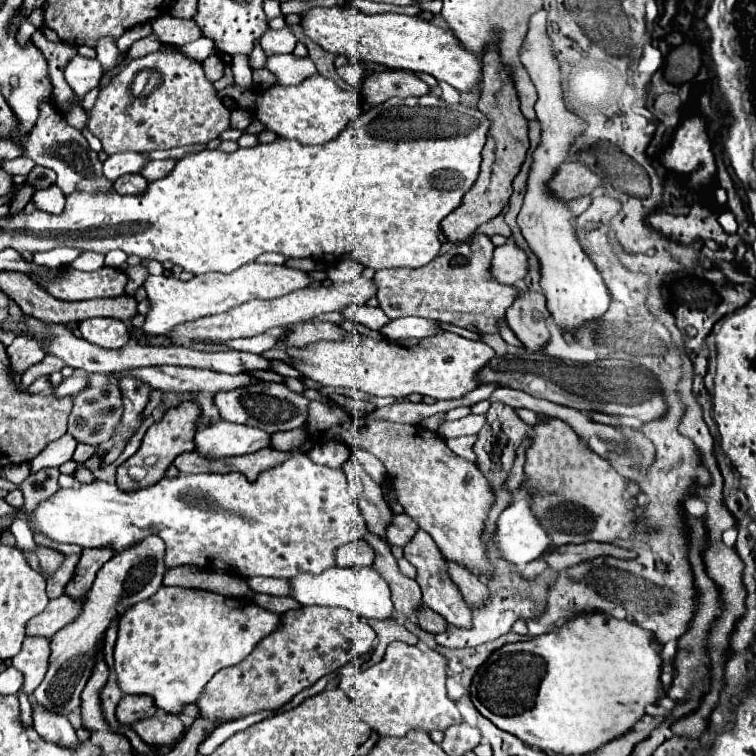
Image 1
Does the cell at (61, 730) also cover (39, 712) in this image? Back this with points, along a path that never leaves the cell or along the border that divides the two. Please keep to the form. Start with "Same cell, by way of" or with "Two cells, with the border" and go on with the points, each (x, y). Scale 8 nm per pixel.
Same cell, by way of (52, 718)

